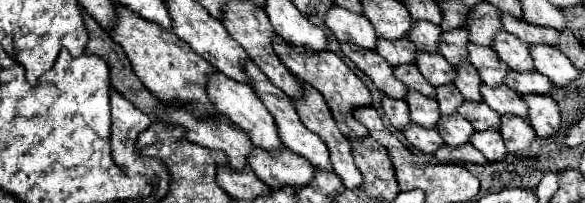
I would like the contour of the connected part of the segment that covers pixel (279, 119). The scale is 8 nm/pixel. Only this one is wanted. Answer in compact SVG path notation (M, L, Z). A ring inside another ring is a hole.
M249 62L249 66L245 66L245 72L249 74L251 82L253 82L253 90L257 92L257 96L261 98L261 102L267 106L267 110L273 114L275 122L277 122L277 128L279 128L279 138L281 142L293 150L295 154L303 156L313 168L319 168L319 170L327 170L327 172L333 172L331 168L331 160L329 160L329 150L325 146L325 142L321 142L321 138L317 138L317 134L313 134L309 128L305 128L305 124L299 120L299 114L295 110L295 104L293 100L283 92L279 90L277 86L273 86L273 82L269 82L269 78L265 78L265 74L261 74L261 70L257 70L257 66L253 62Z

